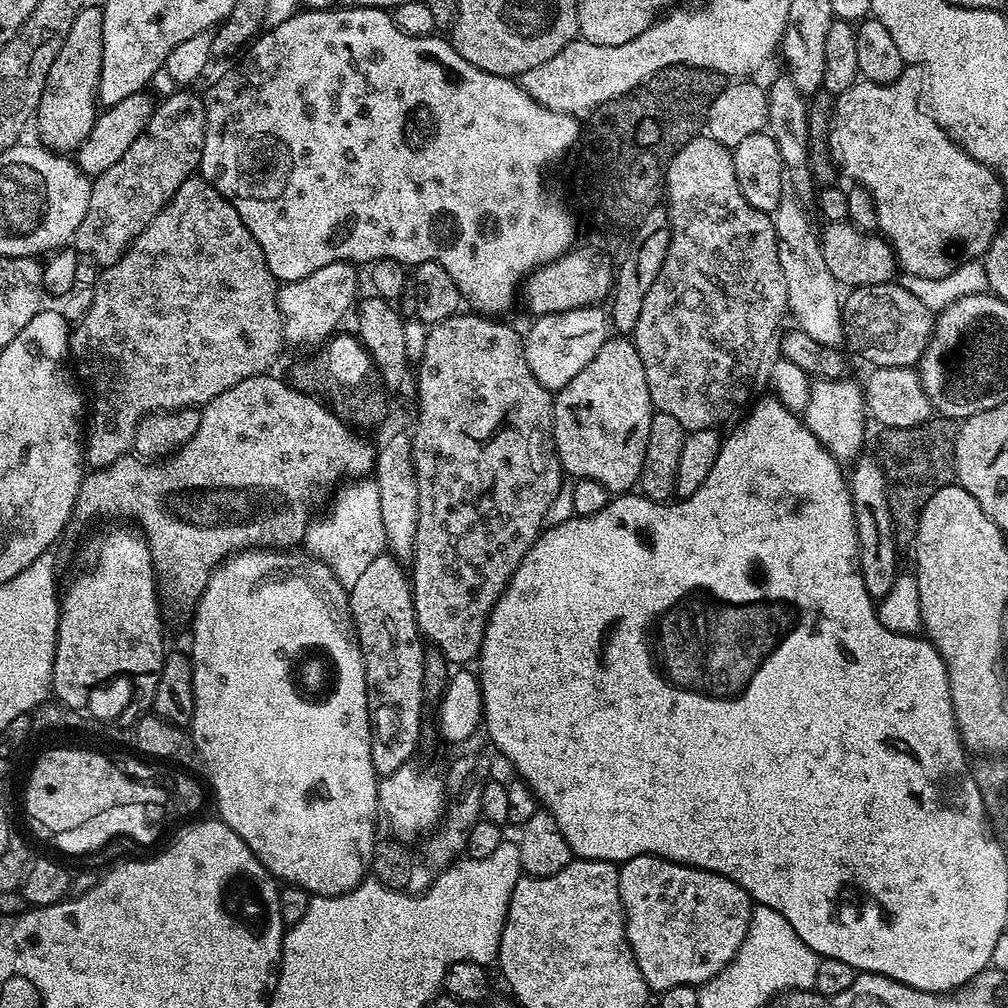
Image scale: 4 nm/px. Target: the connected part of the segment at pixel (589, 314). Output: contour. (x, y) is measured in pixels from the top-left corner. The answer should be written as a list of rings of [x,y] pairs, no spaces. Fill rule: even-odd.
[[[600,306],[546,314],[535,317],[531,322],[532,329],[528,336],[526,332],[524,340],[526,362],[530,362],[534,378],[538,378],[541,386],[549,390],[564,388],[566,382],[570,382],[578,370],[584,369],[590,358],[594,358],[594,354],[598,354],[598,350],[602,350],[610,338],[610,324],[605,309]]]

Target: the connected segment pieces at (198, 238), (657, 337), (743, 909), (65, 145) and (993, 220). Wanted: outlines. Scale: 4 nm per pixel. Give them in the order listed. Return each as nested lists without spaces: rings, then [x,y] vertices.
[[[194,174],[186,182],[182,182],[179,190],[172,195],[171,202],[156,215],[150,226],[146,226],[146,230],[142,230],[142,234],[138,234],[138,238],[134,238],[134,242],[125,250],[118,263],[111,264],[99,274],[100,281],[92,292],[92,305],[89,306],[80,329],[77,332],[75,329],[70,336],[71,359],[74,364],[76,360],[77,370],[92,387],[90,411],[86,416],[86,460],[93,469],[112,464],[117,457],[127,456],[133,451],[136,426],[146,414],[206,405],[218,398],[218,394],[238,386],[238,382],[251,376],[265,375],[271,369],[268,367],[275,362],[280,347],[285,347],[284,317],[281,316],[276,301],[278,281],[266,262],[266,254],[262,254],[262,246],[258,246],[254,234],[250,234],[238,210],[234,210],[234,206],[199,175]]]
[[[698,135],[668,168],[671,177],[666,182],[666,207],[672,241],[662,270],[642,301],[634,343],[638,358],[642,358],[642,370],[646,370],[653,409],[674,414],[689,433],[716,428],[735,408],[749,403],[752,379],[772,335],[773,340],[777,335],[780,319],[788,312],[788,291],[782,262],[778,262],[772,216],[746,202],[734,174],[731,151],[712,136]]]
[[[639,856],[619,865],[618,890],[624,907],[624,934],[632,947],[638,970],[653,993],[670,990],[670,986],[690,984],[699,986],[714,978],[738,954],[742,942],[748,937],[754,901],[748,891],[730,878],[675,864],[660,856]]]
[[[86,6],[78,18],[74,18],[74,26],[70,26],[70,34],[66,34],[66,42],[62,42],[58,58],[54,58],[54,66],[50,66],[42,98],[36,107],[34,128],[40,131],[39,143],[60,154],[68,154],[79,148],[90,134],[98,115],[96,91],[102,70],[103,17],[103,7]]]
[[[905,67],[904,73],[894,82],[889,84],[875,84],[869,80],[861,79],[851,84],[847,92],[839,93],[835,97],[832,110],[832,126],[828,133],[828,146],[832,150],[832,159],[848,176],[853,176],[859,187],[871,192],[876,203],[876,222],[879,231],[885,240],[892,246],[896,254],[899,267],[909,276],[922,276],[924,278],[940,278],[950,274],[958,266],[962,266],[968,260],[980,260],[991,246],[993,238],[998,234],[1002,223],[1000,215],[1004,212],[1005,185],[1000,183],[1000,177],[982,162],[974,159],[969,152],[964,152],[953,142],[944,131],[938,126],[931,112],[922,107],[922,97],[926,92],[926,77],[919,67]]]

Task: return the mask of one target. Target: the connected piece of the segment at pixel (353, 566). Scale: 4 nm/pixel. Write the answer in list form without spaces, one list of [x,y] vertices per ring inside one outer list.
[[[368,478],[349,484],[352,485],[337,498],[332,513],[318,524],[311,523],[302,541],[303,551],[311,559],[324,563],[346,590],[351,590],[374,558],[385,555],[388,546],[386,530],[382,527],[378,486]]]

